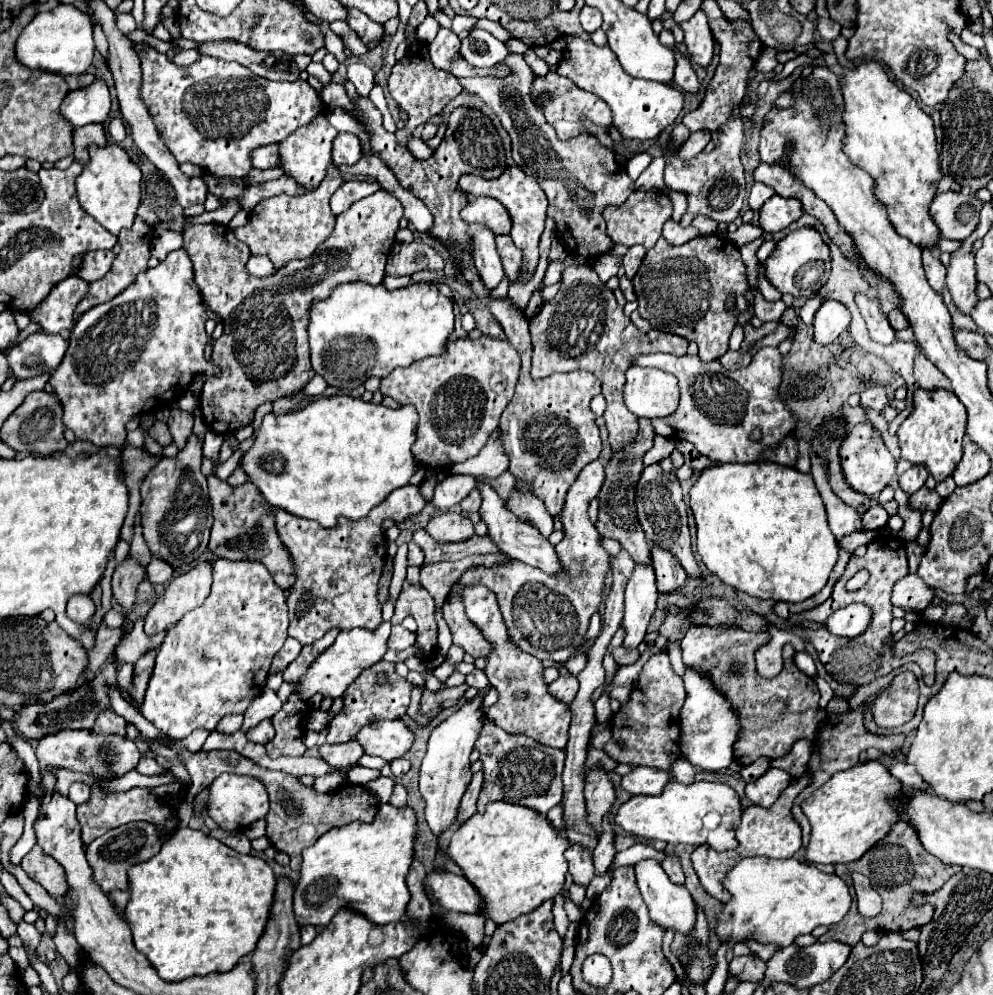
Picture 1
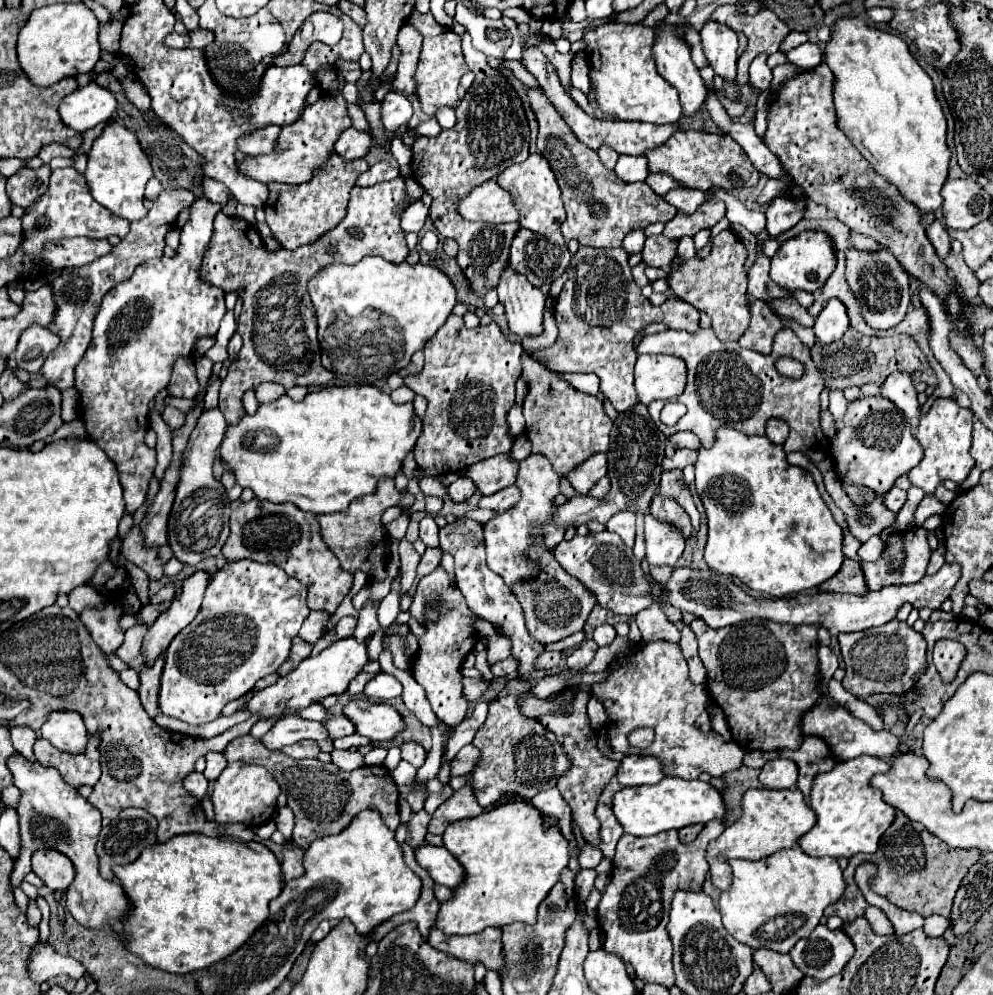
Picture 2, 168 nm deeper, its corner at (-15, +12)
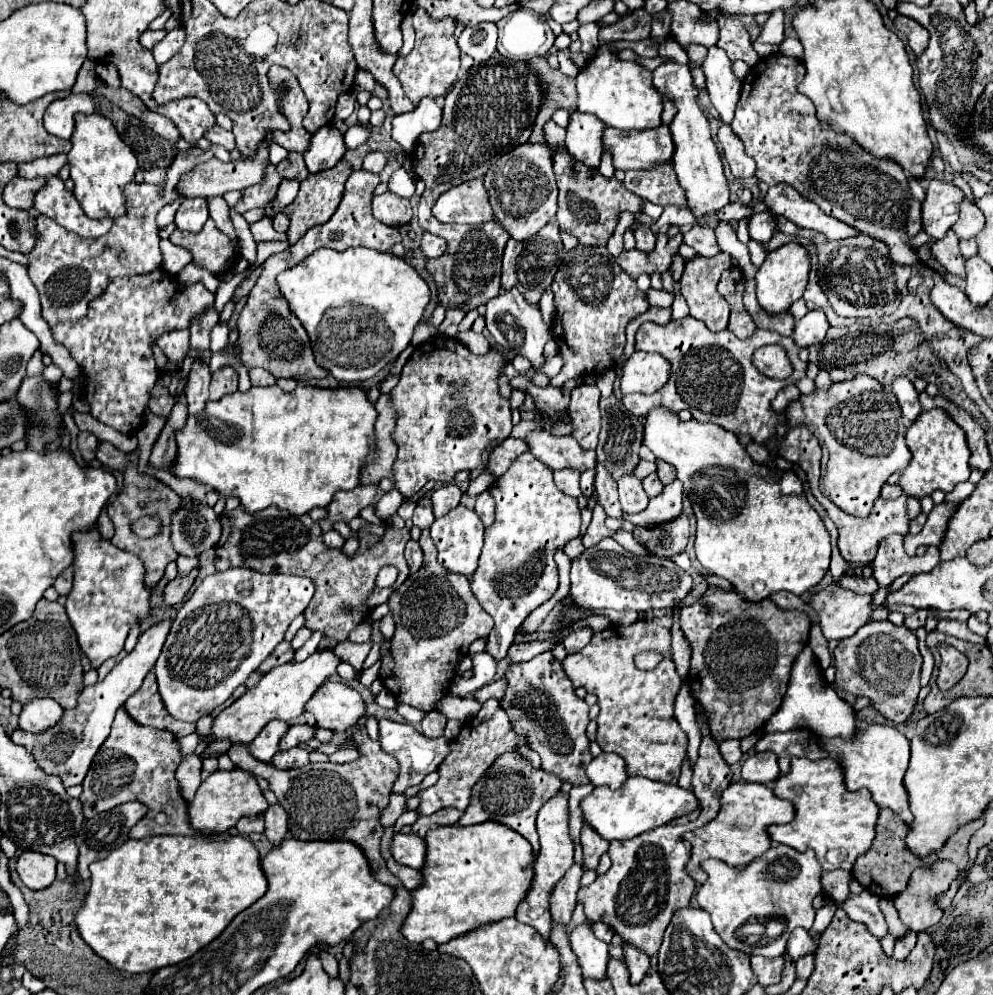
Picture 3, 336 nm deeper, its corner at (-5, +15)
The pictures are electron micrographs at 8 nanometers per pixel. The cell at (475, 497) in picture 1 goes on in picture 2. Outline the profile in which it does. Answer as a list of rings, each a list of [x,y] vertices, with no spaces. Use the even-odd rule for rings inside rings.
[[[507,452],[507,454],[491,456],[491,458],[483,460],[483,462],[473,464],[471,468],[467,468],[465,476],[471,478],[473,484],[483,494],[495,494],[495,492],[515,484],[517,468],[519,468],[519,464]]]

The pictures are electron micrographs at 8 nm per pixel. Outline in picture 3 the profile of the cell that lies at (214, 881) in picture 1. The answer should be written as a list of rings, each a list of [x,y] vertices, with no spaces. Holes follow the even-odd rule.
[[[181,835],[129,839],[121,849],[111,851],[107,859],[89,865],[89,871],[91,891],[75,915],[77,929],[97,955],[127,973],[157,971],[193,957],[217,939],[237,913],[267,891],[259,851],[243,835],[229,835],[225,839]]]

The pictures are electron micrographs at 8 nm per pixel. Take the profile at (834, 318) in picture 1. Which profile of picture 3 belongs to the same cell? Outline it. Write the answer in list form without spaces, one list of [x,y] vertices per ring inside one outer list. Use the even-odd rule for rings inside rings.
[[[813,309],[795,323],[793,341],[797,347],[809,347],[813,343],[823,341],[827,329],[829,329],[829,321],[823,309]]]

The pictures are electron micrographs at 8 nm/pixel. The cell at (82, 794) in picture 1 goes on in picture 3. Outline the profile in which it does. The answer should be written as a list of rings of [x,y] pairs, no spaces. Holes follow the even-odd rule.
[[[163,619],[163,621],[155,623],[155,625],[151,625],[147,631],[143,631],[139,635],[139,639],[137,639],[135,649],[131,653],[127,653],[127,657],[123,657],[103,681],[83,689],[77,709],[67,709],[63,713],[63,721],[61,721],[59,729],[53,729],[53,733],[41,733],[41,735],[33,735],[33,733],[25,733],[21,729],[15,729],[11,739],[17,745],[23,745],[25,749],[29,749],[29,753],[37,759],[37,763],[41,765],[41,769],[45,769],[45,773],[61,777],[65,787],[81,785],[85,775],[87,775],[87,771],[89,771],[89,765],[91,765],[97,749],[101,747],[101,743],[109,735],[115,711],[125,703],[125,699],[129,695],[133,695],[141,687],[145,675],[155,667],[155,661],[157,661],[157,657],[161,653],[161,647],[165,643],[165,637],[167,637],[169,629],[171,629],[171,619]],[[61,737],[71,737],[75,745],[61,759],[53,759],[53,757],[49,757],[47,747],[53,745]]]

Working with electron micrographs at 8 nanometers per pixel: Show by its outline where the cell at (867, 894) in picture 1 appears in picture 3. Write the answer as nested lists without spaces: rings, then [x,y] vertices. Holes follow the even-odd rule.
[[[907,931],[903,937],[895,939],[893,957],[895,959],[905,959],[909,955],[909,951],[915,947],[915,941],[917,941],[917,933],[913,933],[913,931]]]

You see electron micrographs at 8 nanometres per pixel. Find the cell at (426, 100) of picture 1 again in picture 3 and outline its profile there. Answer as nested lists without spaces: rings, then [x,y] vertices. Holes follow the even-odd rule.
[[[417,9],[413,15],[413,27],[417,33],[415,47],[407,57],[401,57],[395,61],[393,73],[401,81],[405,95],[411,99],[413,105],[417,105],[423,97],[441,99],[451,91],[459,73],[459,47],[453,35],[455,31],[453,19],[435,21],[427,15],[425,9]]]

